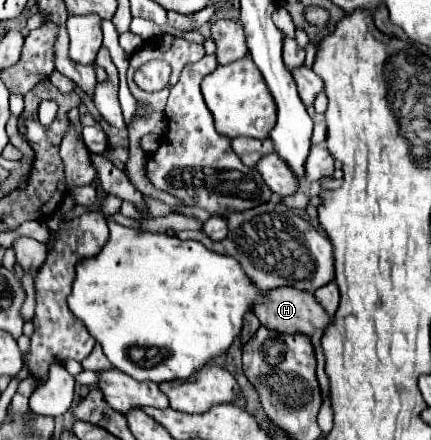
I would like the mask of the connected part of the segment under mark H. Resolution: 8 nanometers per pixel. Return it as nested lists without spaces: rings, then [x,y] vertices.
[[[290,286],[264,292],[264,304],[254,306],[254,314],[258,316],[260,324],[270,330],[276,330],[280,334],[302,334],[302,336],[310,338],[314,348],[320,346],[320,338],[322,338],[326,326],[332,322],[330,316],[326,314],[326,310],[316,302],[314,294],[300,292]]]

